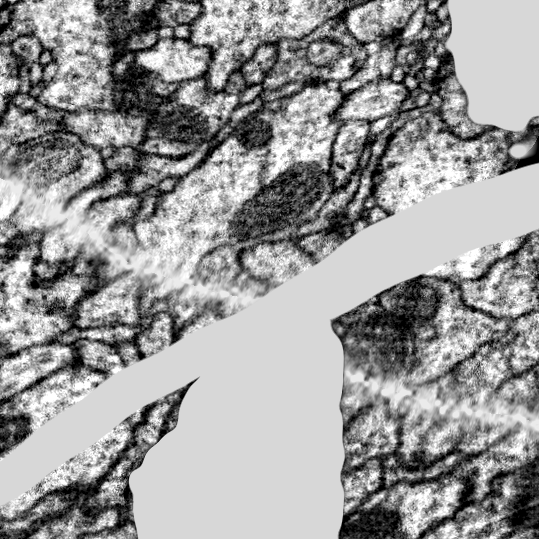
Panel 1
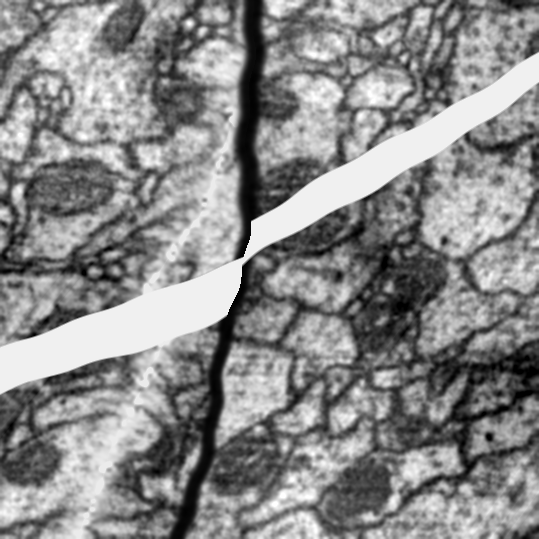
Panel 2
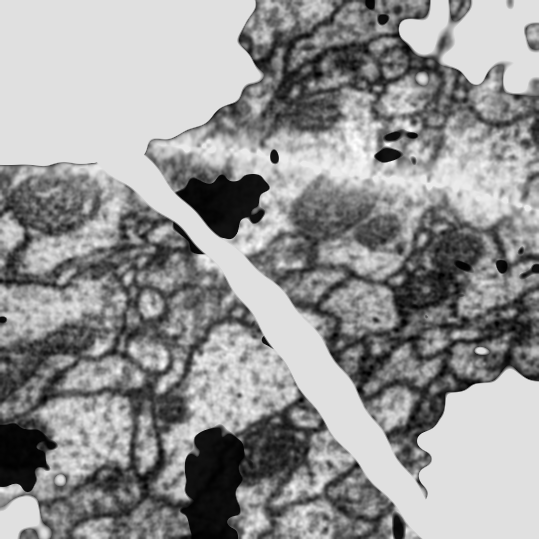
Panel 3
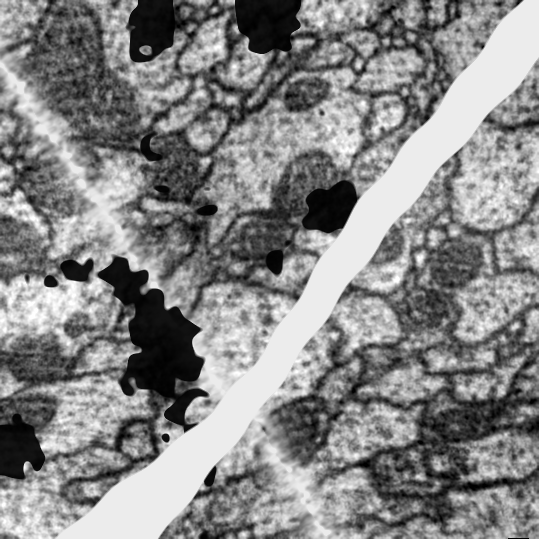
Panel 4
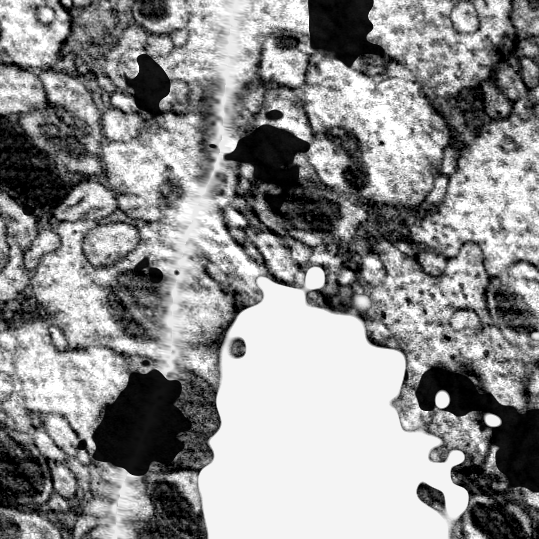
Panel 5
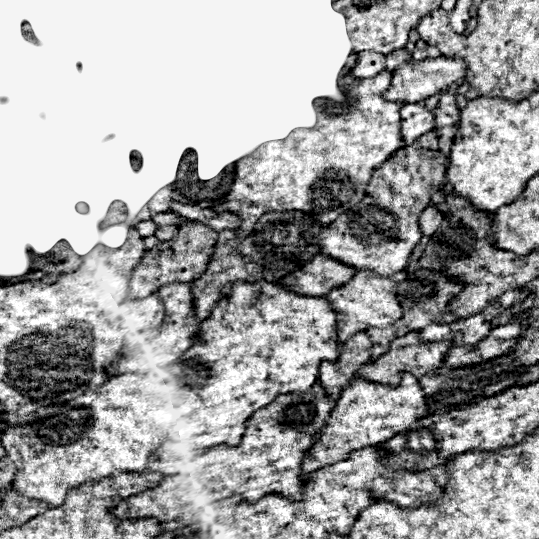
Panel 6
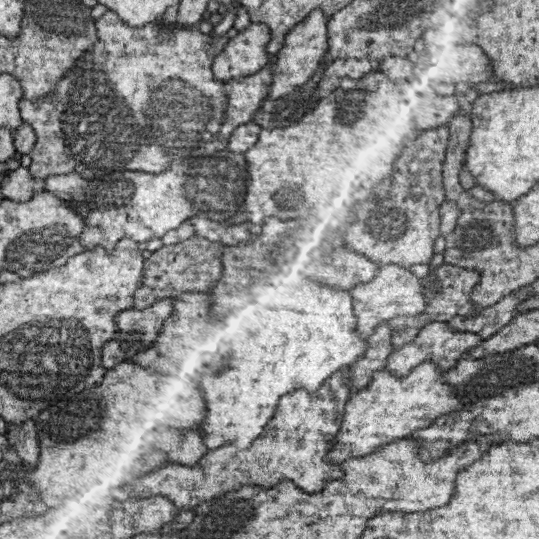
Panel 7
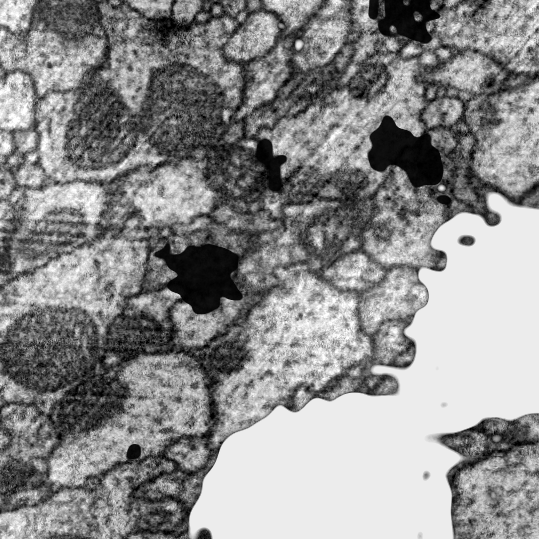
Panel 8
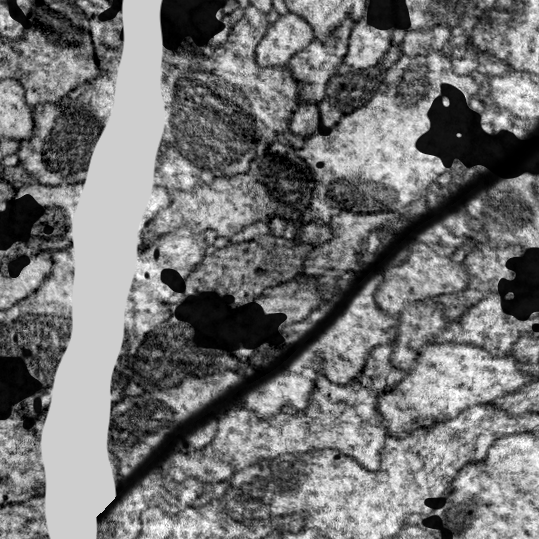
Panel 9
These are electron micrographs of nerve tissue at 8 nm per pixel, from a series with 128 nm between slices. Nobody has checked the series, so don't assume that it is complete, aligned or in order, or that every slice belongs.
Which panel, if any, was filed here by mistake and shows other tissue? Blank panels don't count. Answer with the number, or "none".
5

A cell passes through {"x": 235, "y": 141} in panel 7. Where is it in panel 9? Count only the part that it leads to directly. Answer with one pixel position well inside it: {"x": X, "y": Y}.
{"x": 305, "y": 120}

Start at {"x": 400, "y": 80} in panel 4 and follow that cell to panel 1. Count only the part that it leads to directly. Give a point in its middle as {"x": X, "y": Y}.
{"x": 381, "y": 96}

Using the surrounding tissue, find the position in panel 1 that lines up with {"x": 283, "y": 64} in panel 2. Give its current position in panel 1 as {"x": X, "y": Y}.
{"x": 300, "y": 75}

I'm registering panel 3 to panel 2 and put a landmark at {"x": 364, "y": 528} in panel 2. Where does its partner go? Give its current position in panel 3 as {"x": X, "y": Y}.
{"x": 356, "y": 530}

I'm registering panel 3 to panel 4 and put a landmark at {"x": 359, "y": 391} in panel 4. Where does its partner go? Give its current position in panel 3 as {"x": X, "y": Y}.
{"x": 380, "y": 371}

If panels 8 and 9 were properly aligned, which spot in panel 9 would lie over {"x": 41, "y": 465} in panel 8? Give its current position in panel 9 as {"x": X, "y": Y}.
{"x": 13, "y": 473}

